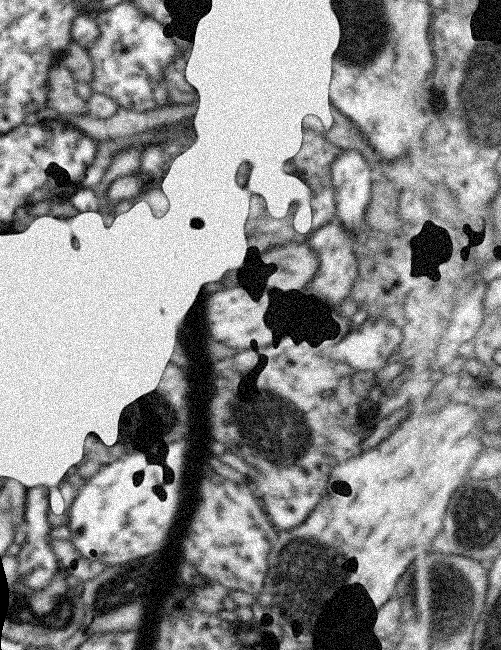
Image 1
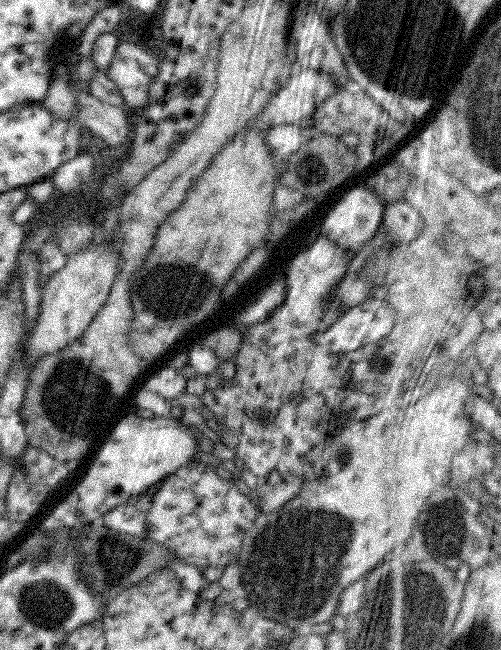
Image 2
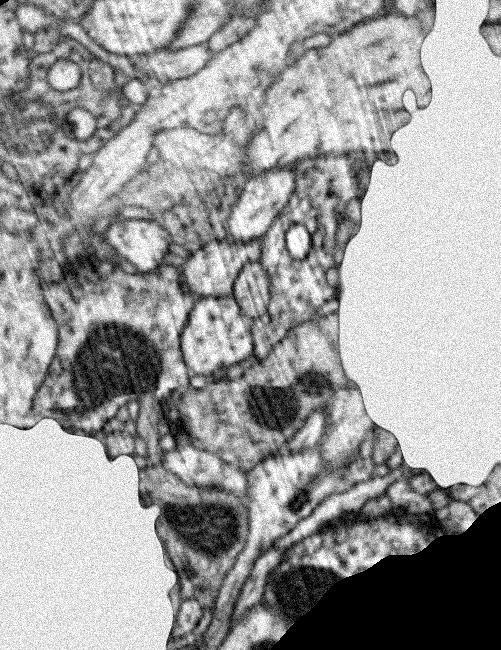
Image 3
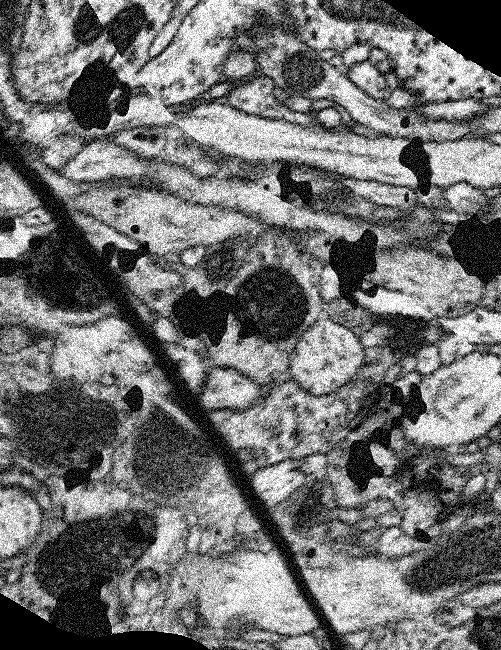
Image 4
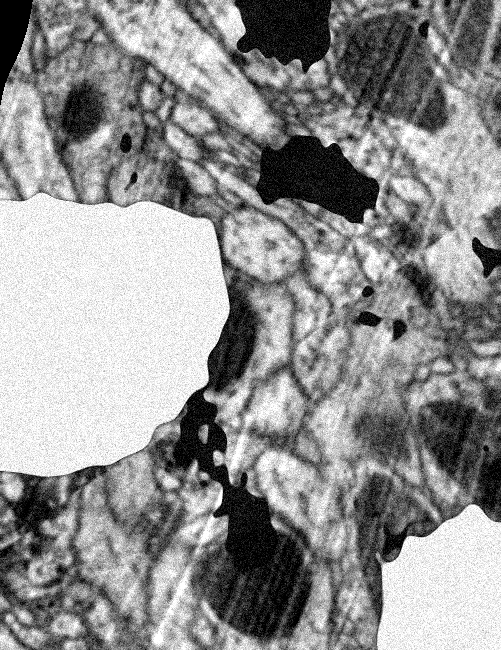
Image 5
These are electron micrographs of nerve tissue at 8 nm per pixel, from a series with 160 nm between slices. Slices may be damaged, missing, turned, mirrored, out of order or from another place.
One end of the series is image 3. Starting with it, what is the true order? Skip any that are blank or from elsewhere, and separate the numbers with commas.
3, 1, 2, 5, 4

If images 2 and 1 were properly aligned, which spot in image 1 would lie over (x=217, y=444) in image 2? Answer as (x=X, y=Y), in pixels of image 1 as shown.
(x=221, y=444)

